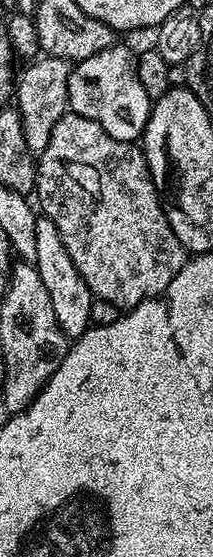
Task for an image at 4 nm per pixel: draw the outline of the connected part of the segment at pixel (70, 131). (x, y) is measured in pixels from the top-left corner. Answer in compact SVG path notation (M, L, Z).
M66 111L59 123L51 127L51 139L37 161L35 201L44 217L59 227L63 247L67 247L71 263L75 263L79 275L83 275L87 287L98 301L115 303L115 307L122 311L134 309L147 297L162 296L171 279L175 279L185 265L187 251L165 218L159 186L149 174L140 144L111 139L103 127L91 119Z

